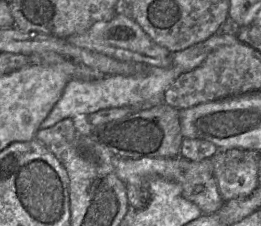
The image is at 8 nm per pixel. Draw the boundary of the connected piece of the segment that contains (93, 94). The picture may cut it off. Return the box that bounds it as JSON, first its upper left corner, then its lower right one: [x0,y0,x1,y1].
[40,30,239,129]

